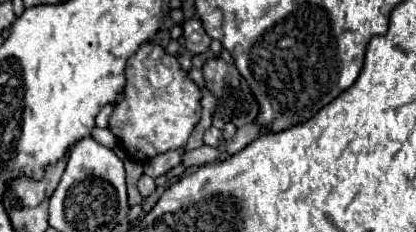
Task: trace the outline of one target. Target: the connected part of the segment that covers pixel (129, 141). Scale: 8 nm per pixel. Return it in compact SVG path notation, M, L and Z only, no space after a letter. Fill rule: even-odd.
M145 43L133 57L129 57L125 77L125 99L111 113L109 131L119 139L129 157L145 163L159 153L185 147L193 127L201 119L201 91L179 67L177 59L167 55L163 47ZM153 71L159 71L159 79L151 77ZM167 71L171 71L169 83Z

